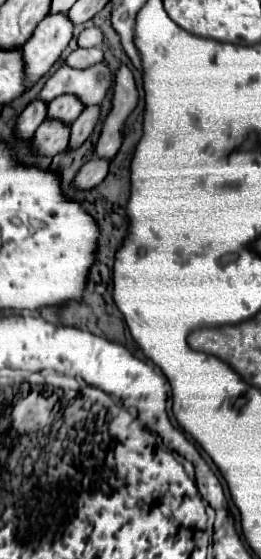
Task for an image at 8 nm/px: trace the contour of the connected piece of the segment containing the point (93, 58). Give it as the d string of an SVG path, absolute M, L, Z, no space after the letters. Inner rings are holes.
M77 48L77 50L73 50L73 52L65 58L65 62L67 62L69 66L73 66L73 68L89 68L89 66L101 62L101 60L103 60L103 50L101 50L101 48L89 48L89 50Z

